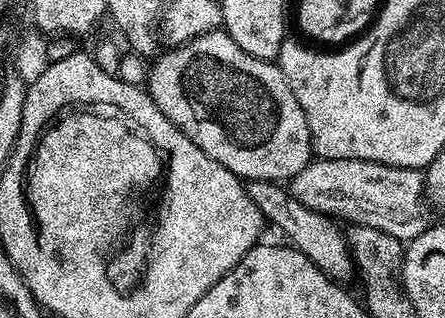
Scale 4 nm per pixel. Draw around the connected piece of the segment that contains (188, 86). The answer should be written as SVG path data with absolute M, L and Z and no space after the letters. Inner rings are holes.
M223 29L164 52L154 60L145 90L201 153L244 181L289 181L311 163L309 123L278 62L245 53Z

